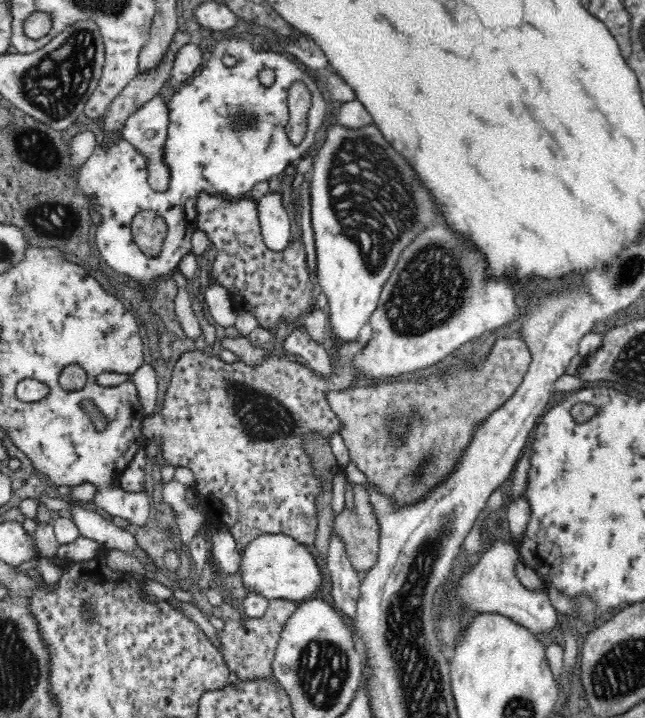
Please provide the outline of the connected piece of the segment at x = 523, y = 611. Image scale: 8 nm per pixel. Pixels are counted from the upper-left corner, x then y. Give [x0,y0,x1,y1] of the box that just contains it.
[460,540,559,641]

